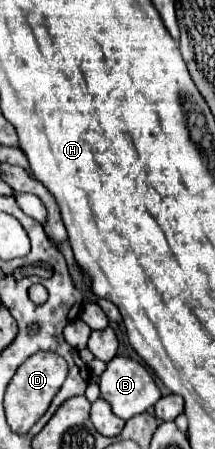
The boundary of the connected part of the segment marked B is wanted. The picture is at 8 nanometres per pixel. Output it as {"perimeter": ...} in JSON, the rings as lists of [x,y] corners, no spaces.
{"perimeter":[[[113,357],[107,363],[105,373],[99,377],[99,387],[101,387],[101,397],[111,405],[113,413],[121,419],[131,419],[139,413],[149,411],[155,405],[155,401],[161,397],[159,387],[155,385],[149,371],[141,363],[129,357]]]}

